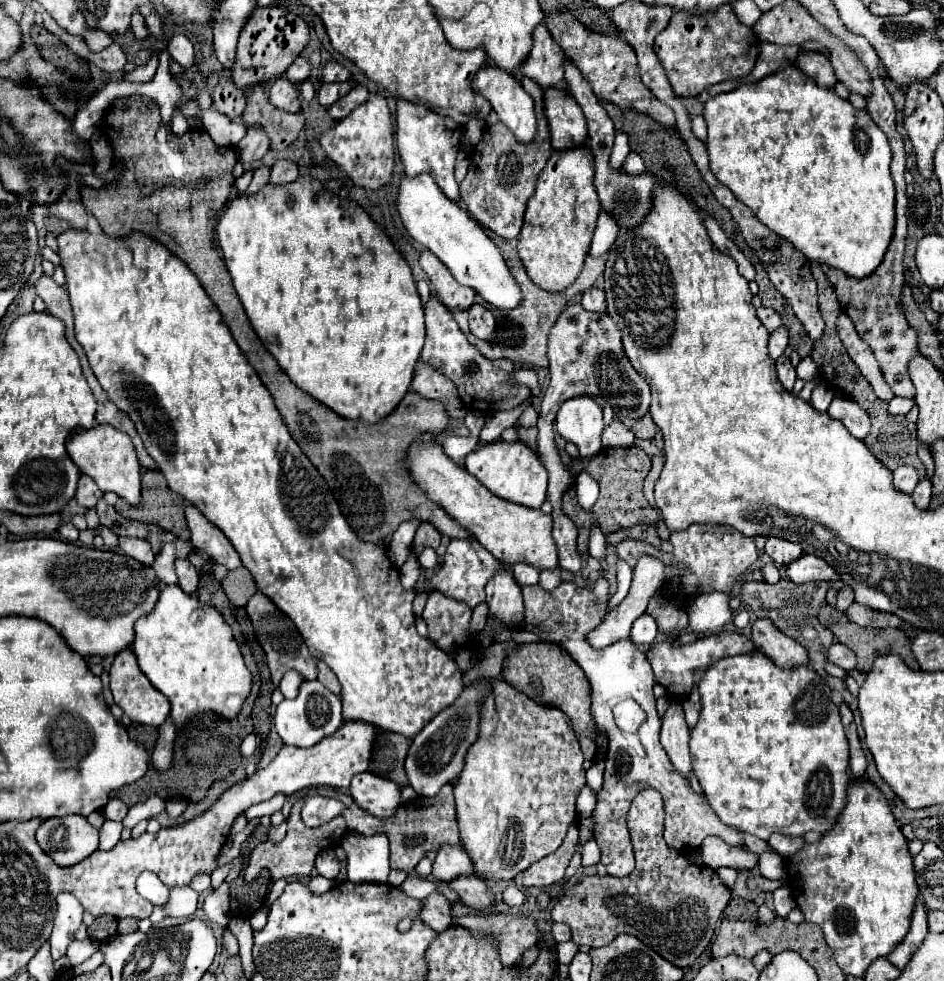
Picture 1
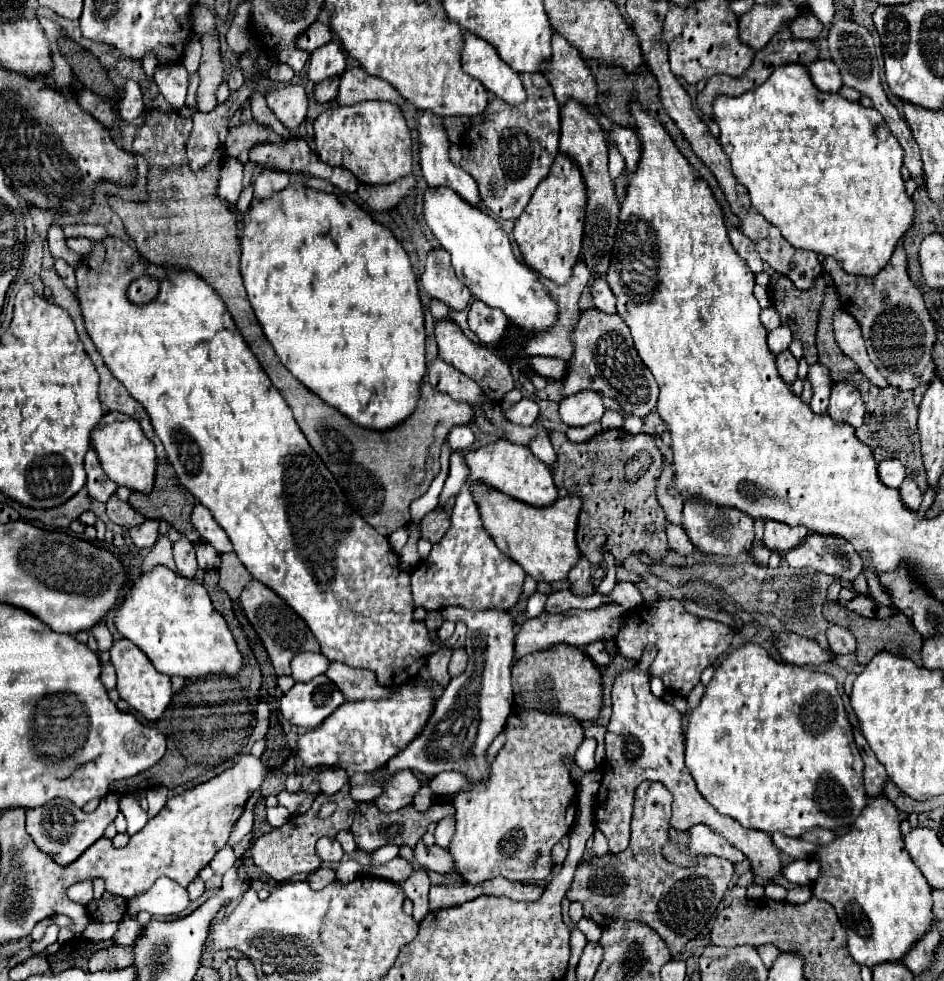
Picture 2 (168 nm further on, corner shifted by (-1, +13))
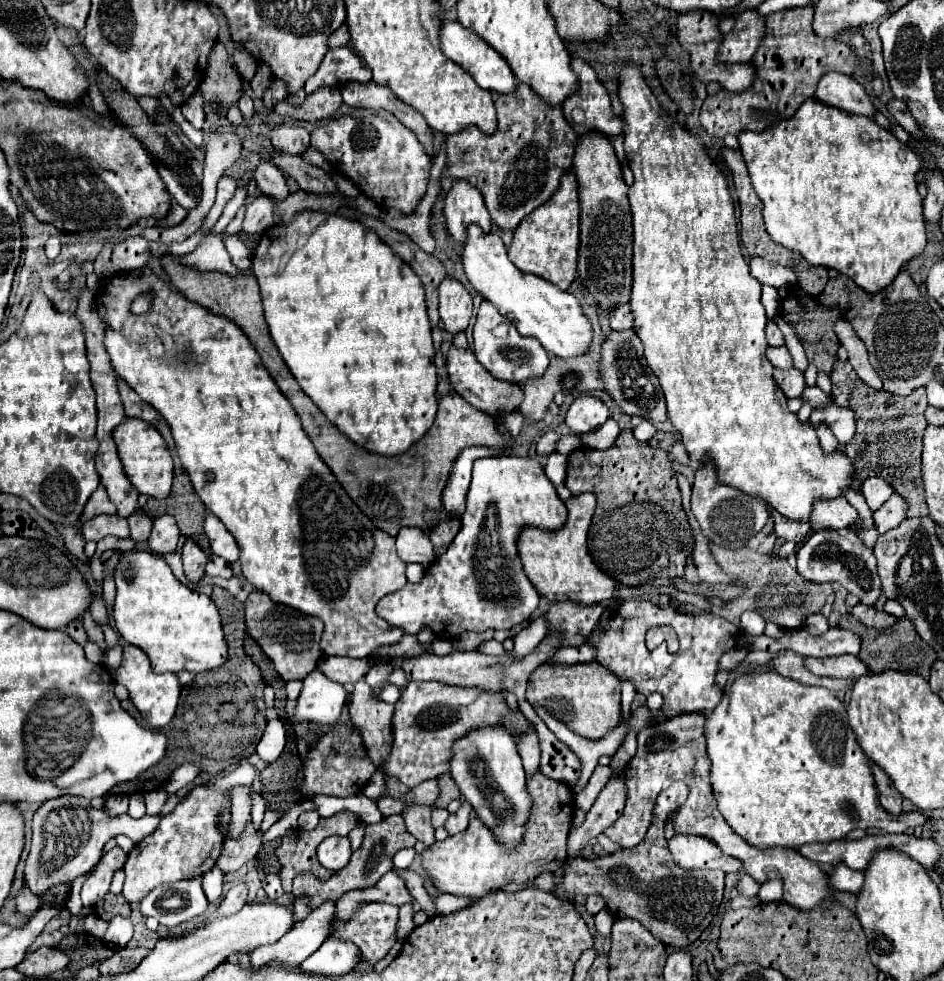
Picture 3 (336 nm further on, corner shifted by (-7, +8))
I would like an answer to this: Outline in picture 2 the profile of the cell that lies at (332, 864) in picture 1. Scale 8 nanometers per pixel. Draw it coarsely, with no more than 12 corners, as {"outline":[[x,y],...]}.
{"outline":[[320,838],[316,852],[324,862],[340,862],[344,850],[336,838]]}

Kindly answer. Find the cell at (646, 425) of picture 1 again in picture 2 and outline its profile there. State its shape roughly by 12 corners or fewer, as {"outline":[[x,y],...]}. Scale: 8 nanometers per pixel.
{"outline":[[656,410],[644,418],[642,432],[660,436],[666,424]]}

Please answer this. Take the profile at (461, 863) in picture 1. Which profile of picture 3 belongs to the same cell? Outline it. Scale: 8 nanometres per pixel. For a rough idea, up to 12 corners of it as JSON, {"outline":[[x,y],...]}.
{"outline":[[464,801],[456,813],[448,817],[448,835],[468,827],[472,807]]}

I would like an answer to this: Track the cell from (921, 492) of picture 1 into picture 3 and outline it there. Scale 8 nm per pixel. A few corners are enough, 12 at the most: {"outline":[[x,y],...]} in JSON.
{"outline":[[894,493],[878,511],[878,533],[896,529],[908,517],[908,501]]}

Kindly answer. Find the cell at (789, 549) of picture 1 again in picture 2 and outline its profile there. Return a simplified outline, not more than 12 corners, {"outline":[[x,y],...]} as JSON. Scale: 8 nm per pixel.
{"outline":[[766,520],[764,544],[780,554],[796,548],[806,526]]}

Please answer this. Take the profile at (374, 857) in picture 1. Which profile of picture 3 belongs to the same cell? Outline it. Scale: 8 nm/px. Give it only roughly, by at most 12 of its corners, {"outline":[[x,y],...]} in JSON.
{"outline":[[400,849],[394,855],[396,869],[408,869],[414,849]]}

